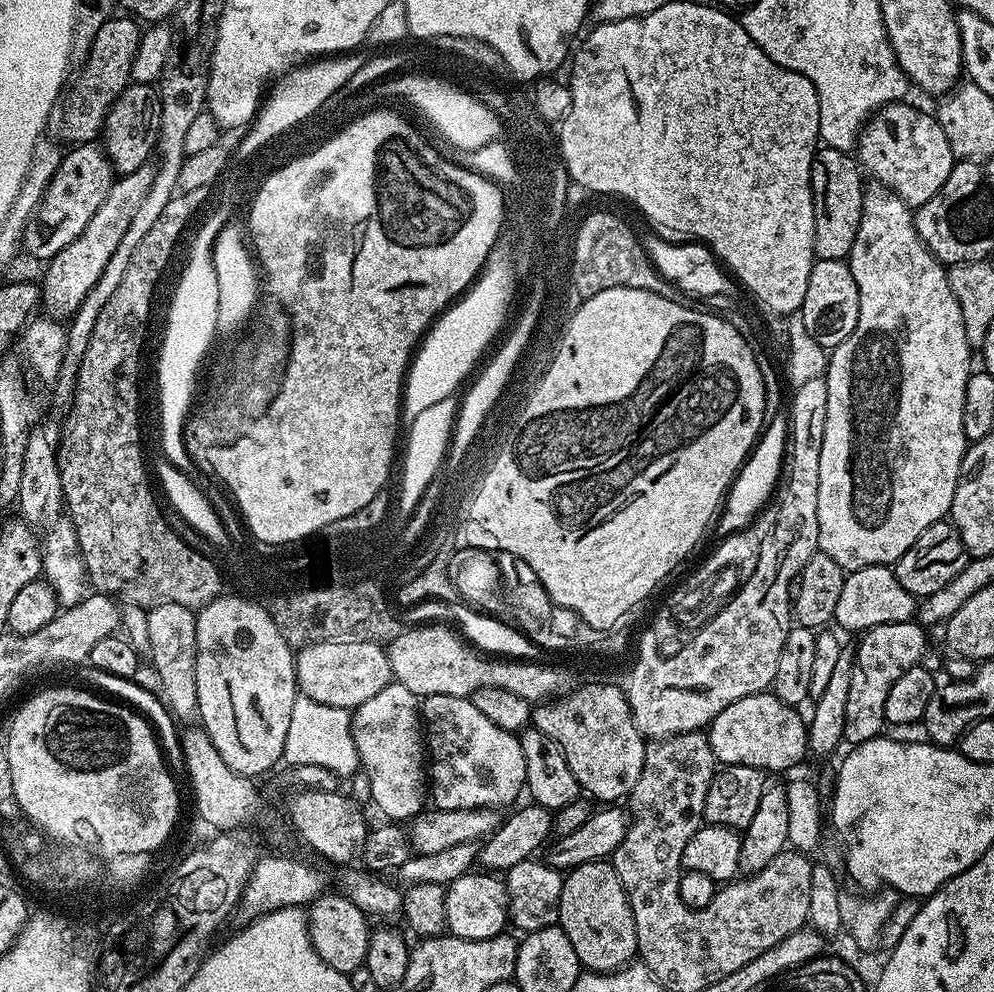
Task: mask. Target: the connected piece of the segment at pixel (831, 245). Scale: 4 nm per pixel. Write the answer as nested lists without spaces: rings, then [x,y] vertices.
[[[822,146],[811,162],[811,190],[814,202],[814,250],[813,257],[822,261],[847,259],[857,237],[861,221],[865,187],[859,161],[848,152]]]

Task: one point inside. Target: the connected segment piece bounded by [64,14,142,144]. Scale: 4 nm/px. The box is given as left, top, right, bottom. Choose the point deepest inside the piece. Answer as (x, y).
(107, 69)

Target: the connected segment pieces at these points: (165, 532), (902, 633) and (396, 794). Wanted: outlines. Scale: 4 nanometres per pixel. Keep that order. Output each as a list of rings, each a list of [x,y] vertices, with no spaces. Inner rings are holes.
[[[203,188],[202,190],[190,190],[189,192],[180,192],[179,194],[172,197],[170,202],[166,202],[166,210],[162,210],[161,216],[158,217],[158,222],[154,222],[154,226],[151,227],[149,231],[146,233],[146,238],[142,238],[142,242],[138,242],[138,250],[134,250],[134,254],[130,257],[130,267],[126,270],[126,275],[122,277],[122,283],[118,285],[118,290],[114,290],[113,296],[110,298],[110,302],[106,302],[106,306],[102,306],[102,314],[98,314],[98,322],[94,322],[94,330],[90,334],[90,346],[86,346],[86,354],[82,358],[82,362],[80,363],[80,372],[76,376],[76,395],[74,397],[74,404],[76,403],[76,409],[72,412],[72,417],[68,420],[68,425],[64,428],[64,437],[61,438],[60,442],[58,440],[58,457],[59,457],[59,468],[61,474],[61,486],[64,491],[64,503],[66,505],[67,515],[70,517],[72,522],[72,528],[76,531],[77,534],[77,542],[79,544],[79,553],[78,555],[84,562],[84,570],[86,573],[86,580],[89,585],[96,587],[93,588],[97,593],[111,596],[115,598],[117,601],[123,602],[125,605],[136,605],[138,607],[142,607],[144,609],[150,609],[155,606],[155,604],[165,604],[166,602],[178,602],[178,606],[186,606],[187,608],[191,608],[193,610],[199,610],[207,606],[216,596],[221,595],[222,588],[220,588],[220,582],[222,584],[222,572],[218,567],[218,564],[211,560],[210,557],[207,556],[203,551],[199,553],[191,553],[188,552],[187,548],[184,548],[184,539],[181,536],[181,533],[172,527],[169,517],[164,517],[162,513],[160,513],[160,508],[156,505],[156,496],[152,493],[152,488],[148,485],[148,474],[150,478],[150,472],[144,469],[144,456],[142,451],[142,444],[124,444],[124,440],[142,440],[142,436],[124,436],[124,432],[132,432],[132,412],[128,412],[128,404],[120,404],[120,372],[124,372],[124,364],[132,364],[132,356],[142,356],[142,349],[144,340],[146,340],[146,333],[144,332],[144,312],[148,312],[148,291],[152,289],[152,280],[156,280],[156,272],[160,272],[160,264],[164,264],[164,256],[168,256],[168,248],[174,248],[176,244],[181,243],[182,237],[180,236],[184,232],[184,227],[188,224],[188,219],[191,218],[192,215],[195,214],[196,211],[199,210],[200,207],[203,206],[204,203],[208,200],[208,195],[210,195],[209,189]]]
[[[907,620],[897,624],[883,624],[869,628],[859,637],[860,645],[855,645],[852,661],[854,668],[850,674],[850,695],[846,701],[846,722],[844,740],[855,746],[870,742],[885,731],[886,698],[890,695],[890,686],[906,674],[906,670],[917,667],[924,649],[930,640],[919,623]]]
[[[395,682],[378,690],[374,698],[362,702],[352,712],[354,746],[360,755],[360,768],[368,775],[368,792],[380,812],[392,822],[408,822],[426,808],[426,736],[422,731],[421,701],[406,686]]]

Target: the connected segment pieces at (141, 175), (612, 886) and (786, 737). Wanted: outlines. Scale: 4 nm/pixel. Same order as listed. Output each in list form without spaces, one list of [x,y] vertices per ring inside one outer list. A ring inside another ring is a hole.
[[[149,162],[138,166],[138,170],[125,172],[117,175],[110,186],[110,194],[98,206],[98,211],[94,213],[94,218],[90,218],[86,230],[70,242],[70,246],[62,246],[58,254],[54,254],[51,260],[47,261],[42,279],[42,308],[45,308],[47,315],[52,318],[70,318],[82,306],[86,294],[102,278],[102,270],[106,270],[106,262],[110,262],[110,254],[118,250],[118,242],[122,242],[122,237],[126,230],[130,230],[130,221],[134,218],[135,211],[138,210],[142,198],[146,198],[147,191],[154,183],[154,174],[157,165]]]
[[[607,859],[588,861],[564,876],[558,927],[570,938],[581,969],[614,972],[637,955],[634,914],[626,890]]]
[[[768,690],[738,698],[708,725],[708,744],[721,765],[754,766],[768,774],[784,772],[808,752],[808,725],[805,717],[796,712],[799,711],[793,705],[782,702]]]

